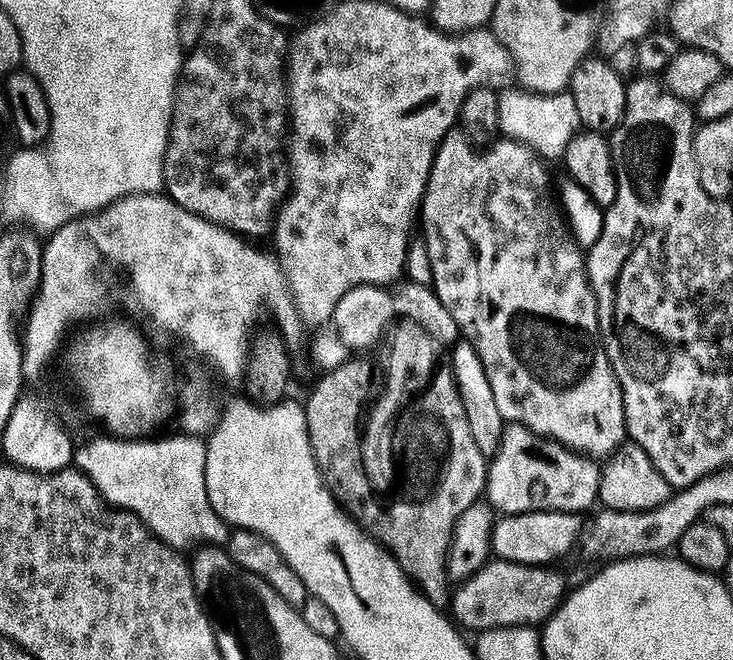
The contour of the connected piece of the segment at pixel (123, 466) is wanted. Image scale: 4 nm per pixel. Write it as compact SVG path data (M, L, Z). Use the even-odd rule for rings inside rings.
M111 434L103 435L94 437L93 440L82 445L81 448L79 445L74 452L74 464L85 476L90 478L90 482L96 487L96 491L100 493L100 499L104 501L105 505L117 510L132 512L163 544L167 544L173 550L185 550L184 548L188 547L188 549L191 549L193 546L203 545L205 542L212 546L220 546L227 541L230 531L229 525L225 524L221 516L210 506L210 498L206 490L206 450L208 446L201 437L175 434L176 436L164 436L161 440L152 440L156 438L117 438Z

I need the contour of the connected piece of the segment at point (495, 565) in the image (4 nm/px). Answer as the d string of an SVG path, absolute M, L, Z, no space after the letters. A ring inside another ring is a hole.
M499 558L489 559L488 563L483 564L473 576L455 585L450 596L451 619L461 629L469 628L472 634L479 634L491 628L527 628L543 625L545 620L552 617L553 612L566 595L564 576L560 572L555 572L554 569L555 567L552 566L519 564Z

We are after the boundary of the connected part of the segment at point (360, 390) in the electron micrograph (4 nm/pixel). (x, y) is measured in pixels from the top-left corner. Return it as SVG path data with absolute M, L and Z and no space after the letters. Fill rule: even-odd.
M349 358L337 368L325 371L321 376L324 377L317 382L316 389L308 396L308 401L303 401L302 404L312 454L316 459L320 476L332 491L337 505L351 517L354 514L358 514L358 517L362 516L355 520L361 528L372 526L378 512L372 502L362 502L366 494L366 482L362 474L354 468L358 456L354 418L358 414L358 408L370 406L374 394L374 386L370 384L370 376L368 376L366 358L356 358L356 360ZM346 448L352 448L352 452L346 452ZM352 492L356 492L358 500L352 500Z

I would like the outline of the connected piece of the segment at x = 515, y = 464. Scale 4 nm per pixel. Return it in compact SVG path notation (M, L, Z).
M508 424L488 465L484 496L497 513L505 516L523 512L584 514L593 507L592 503L597 503L600 470L601 465L593 459L537 436L526 426Z

